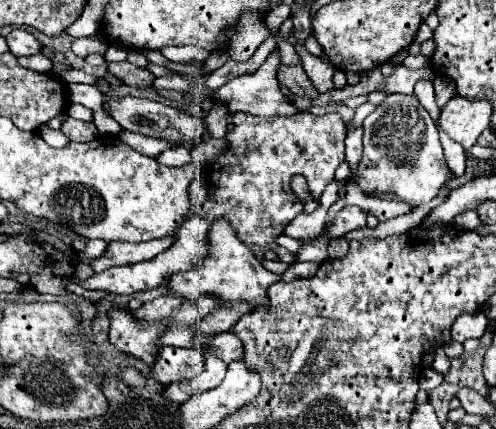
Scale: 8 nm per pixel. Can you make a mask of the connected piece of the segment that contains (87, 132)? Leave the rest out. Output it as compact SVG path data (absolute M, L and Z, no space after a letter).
M66 117L62 123L62 133L70 139L70 141L92 141L98 137L98 129L94 123L86 123L86 121L78 121L72 117Z

